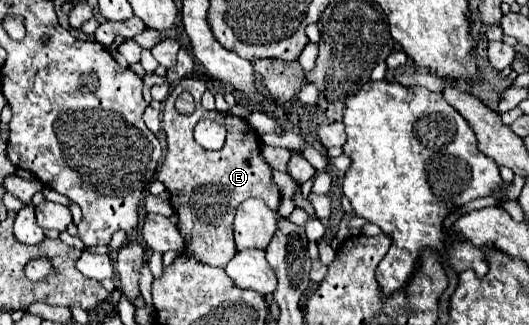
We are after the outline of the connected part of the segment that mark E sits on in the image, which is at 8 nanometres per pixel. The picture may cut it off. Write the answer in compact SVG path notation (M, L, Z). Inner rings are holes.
M183 78L167 96L163 106L163 130L167 136L167 156L157 170L157 180L169 188L169 198L173 210L179 214L179 230L187 238L187 254L195 256L203 264L225 266L235 254L233 240L233 218L235 210L247 198L261 198L271 210L279 208L281 192L273 182L273 172L263 158L261 140L257 132L233 114L209 112L201 106L201 94L205 92L205 82L197 78ZM181 92L189 92L195 100L195 112L185 116L175 110L175 98ZM209 118L227 130L225 146L217 152L201 148L193 138L193 128L199 120Z

